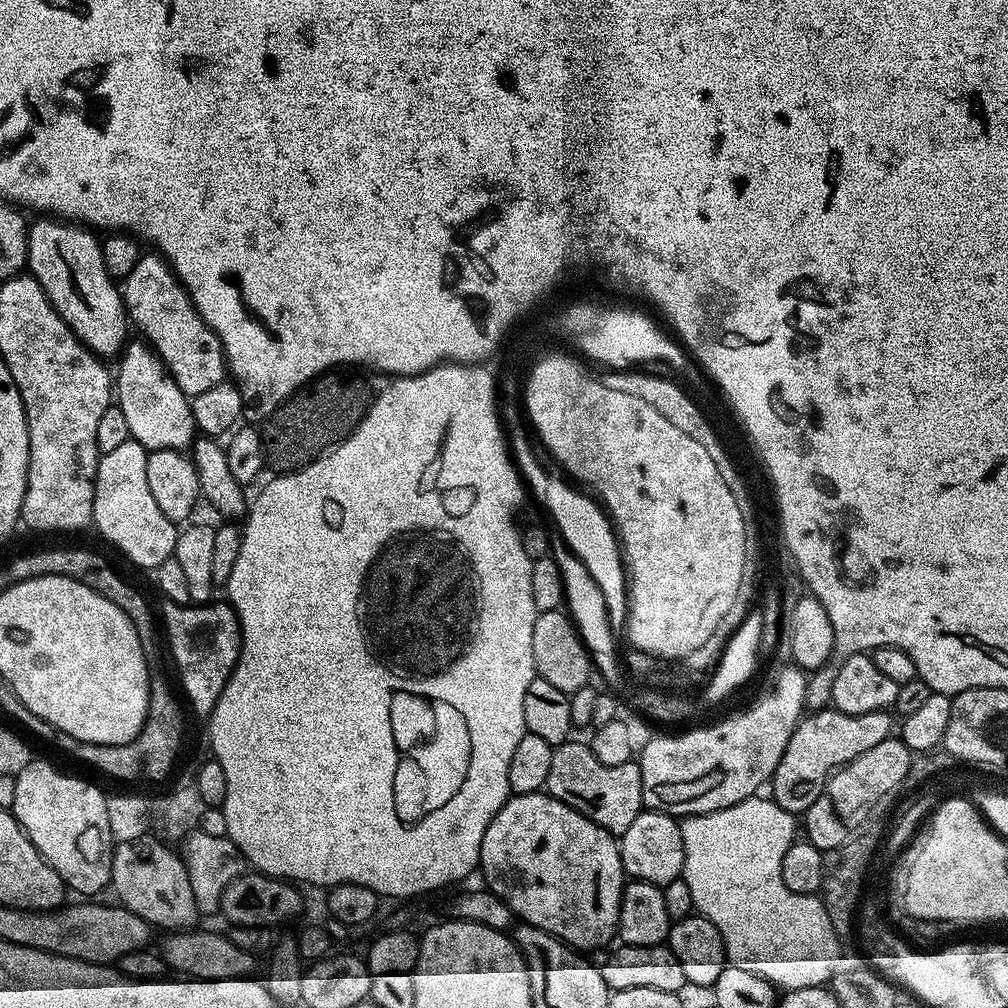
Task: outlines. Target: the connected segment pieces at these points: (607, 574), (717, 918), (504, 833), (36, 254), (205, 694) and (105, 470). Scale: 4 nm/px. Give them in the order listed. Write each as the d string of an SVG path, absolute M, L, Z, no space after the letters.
M554 482L548 484L544 488L544 500L548 506L551 516L554 518L559 530L563 535L561 537L566 541L567 547L575 554L581 562L586 566L588 572L594 577L598 588L600 588L603 596L605 607L608 614L609 626L613 633L618 634L623 631L627 623L627 575L626 568L623 563L622 550L619 546L618 538L615 534L614 526L607 513L599 501L602 493L600 488L595 486L586 486L584 494L570 488L566 484Z
M757 794L710 814L683 817L680 829L684 843L682 878L690 886L692 907L718 930L727 963L738 970L758 974L758 978L766 978L780 990L827 985L841 967L841 937L836 935L819 895L794 894L782 882L782 857L797 839L797 817L782 810L767 795Z
M547 791L521 796L512 794L505 799L484 831L478 853L478 872L484 875L487 890L504 900L523 923L541 928L573 949L596 948L617 935L620 899L626 883L617 837L578 814L578 810L555 800Z
M59 218L33 219L28 230L26 268L66 326L91 352L101 358L116 358L123 353L130 340L128 312L117 281L102 262L100 240L93 229Z
M172 600L161 603L174 660L181 670L180 682L195 712L203 718L209 717L216 708L217 700L239 660L241 639L237 614L229 603L216 603L182 605Z
M129 438L97 461L93 527L101 536L126 554L136 565L154 570L176 551L177 523L162 513L147 485L146 462L149 451Z

